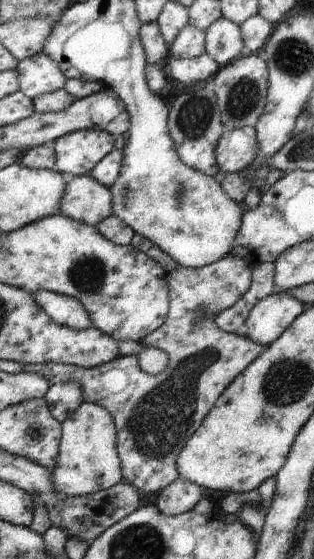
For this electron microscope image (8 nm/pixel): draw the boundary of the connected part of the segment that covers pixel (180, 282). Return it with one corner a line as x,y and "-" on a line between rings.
231,254
203,268
181,267
168,272
169,310
165,322
143,338
145,346
159,348
167,354
169,366
159,374
149,374
139,368
137,356
123,356
111,362
86,369
75,365
47,363
42,365
24,365
23,371
43,376
49,386
60,382
77,382
83,391
83,402
95,401
111,413
116,428
116,449
120,458
124,480
141,492
155,494
175,482
180,474
177,470
177,458
224,389
227,388
253,362
266,346
261,346
245,335
237,335
220,328
215,317
226,308
232,307
249,290
252,281
252,269
243,260

